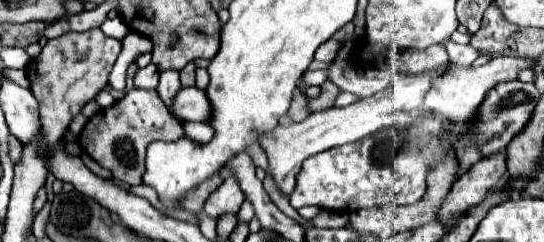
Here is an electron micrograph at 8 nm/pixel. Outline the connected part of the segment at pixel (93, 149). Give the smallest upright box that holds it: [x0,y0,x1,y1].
[78,90,182,186]

